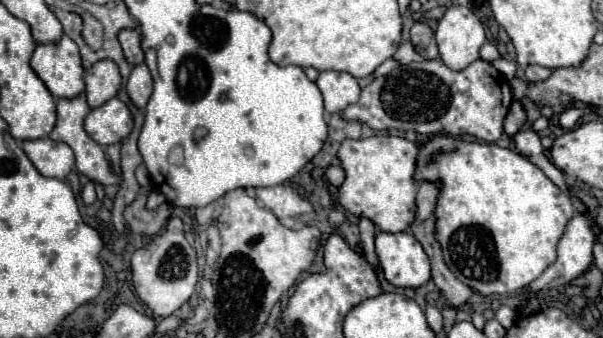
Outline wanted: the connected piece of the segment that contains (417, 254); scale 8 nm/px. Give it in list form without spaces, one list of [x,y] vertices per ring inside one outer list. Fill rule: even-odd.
[[[385,233],[375,237],[375,253],[385,279],[395,287],[421,287],[431,279],[429,257],[409,233]]]

